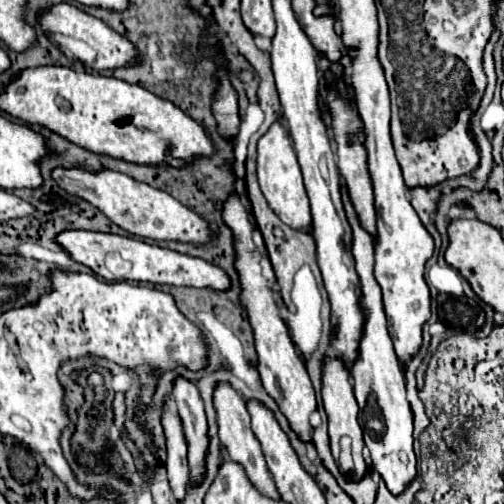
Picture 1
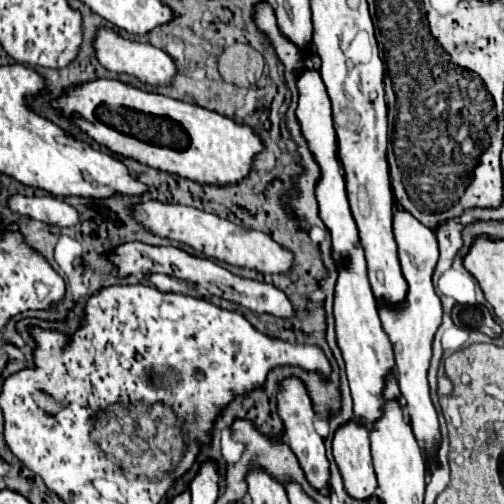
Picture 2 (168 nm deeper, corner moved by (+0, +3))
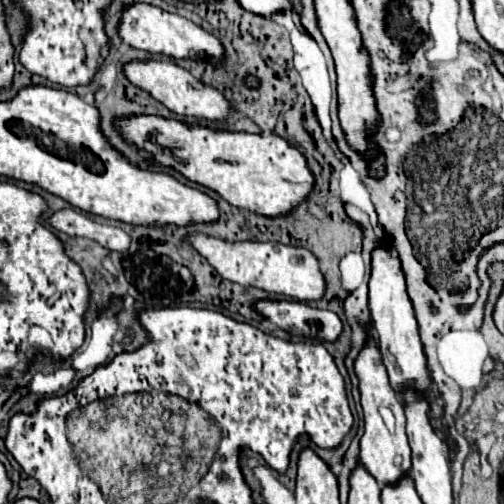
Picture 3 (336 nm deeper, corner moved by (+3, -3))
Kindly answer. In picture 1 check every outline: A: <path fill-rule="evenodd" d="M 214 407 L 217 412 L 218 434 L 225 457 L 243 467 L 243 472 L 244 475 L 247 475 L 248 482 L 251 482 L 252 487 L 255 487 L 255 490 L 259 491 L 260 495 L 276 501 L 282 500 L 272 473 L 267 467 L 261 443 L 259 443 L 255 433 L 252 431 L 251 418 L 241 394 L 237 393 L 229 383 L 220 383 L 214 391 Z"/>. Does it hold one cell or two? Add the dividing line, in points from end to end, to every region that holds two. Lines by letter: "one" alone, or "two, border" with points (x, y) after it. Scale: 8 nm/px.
A: one

